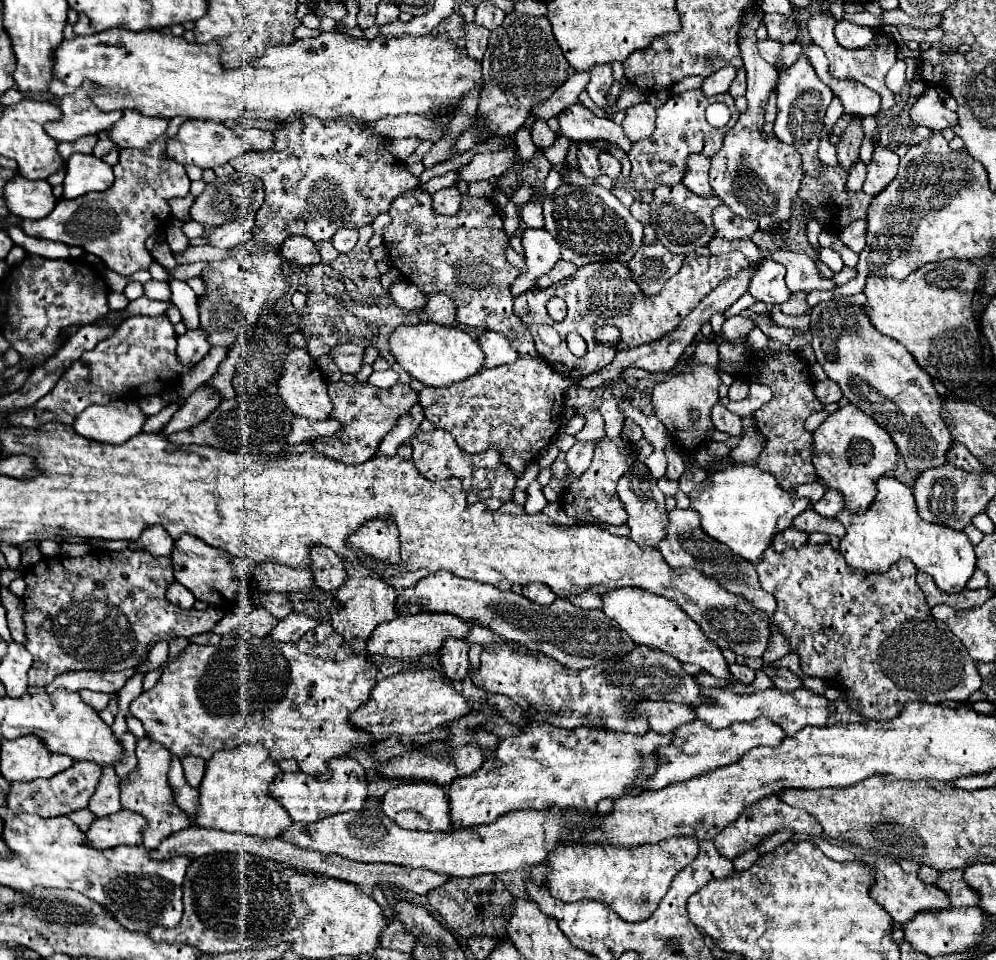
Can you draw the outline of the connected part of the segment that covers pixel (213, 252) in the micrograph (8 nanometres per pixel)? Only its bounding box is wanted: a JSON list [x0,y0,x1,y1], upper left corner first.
[173,245,237,264]

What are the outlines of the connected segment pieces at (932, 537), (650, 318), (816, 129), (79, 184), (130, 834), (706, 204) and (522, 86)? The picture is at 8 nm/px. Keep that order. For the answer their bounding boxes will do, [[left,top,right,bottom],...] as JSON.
[[837,475,975,593],[513,251,749,379],[773,63,833,173],[63,153,113,199],[85,809,145,849],[651,185,721,253],[477,11,569,135]]

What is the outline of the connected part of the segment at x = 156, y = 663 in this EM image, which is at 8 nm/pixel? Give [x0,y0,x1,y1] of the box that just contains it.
[135,643,169,673]

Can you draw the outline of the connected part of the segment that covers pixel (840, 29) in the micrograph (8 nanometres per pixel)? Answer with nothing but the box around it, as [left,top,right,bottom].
[835,21,875,49]

